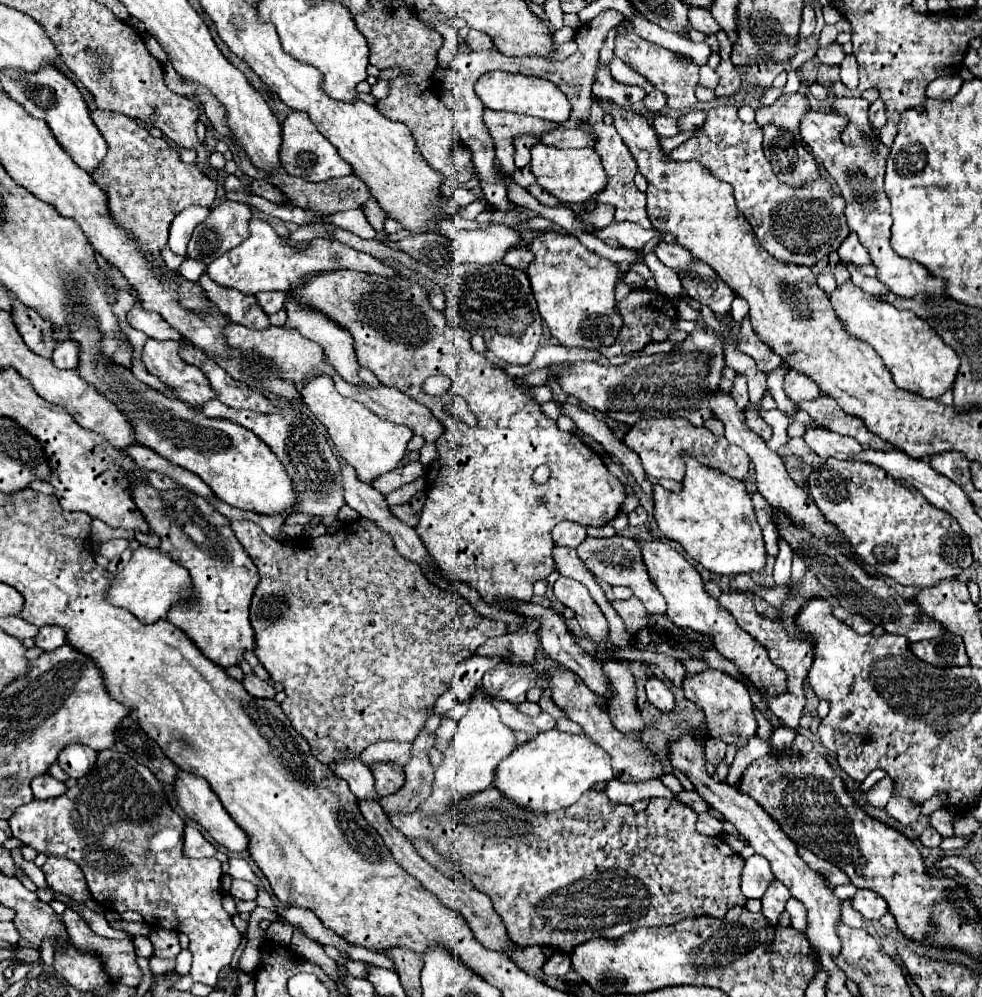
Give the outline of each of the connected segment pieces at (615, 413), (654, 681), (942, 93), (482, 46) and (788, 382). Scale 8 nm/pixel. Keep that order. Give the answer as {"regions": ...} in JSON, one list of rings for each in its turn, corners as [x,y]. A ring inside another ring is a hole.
{"regions":[[[[696,328],[688,334],[684,344],[674,346],[674,350],[668,354],[632,358],[622,366],[580,362],[562,374],[556,374],[556,378],[568,396],[574,396],[582,404],[608,414],[616,422],[632,426],[640,418],[682,416],[700,426],[704,420],[714,418],[714,414],[708,410],[708,402],[718,388],[724,366],[722,340],[712,328]]],[[[652,676],[646,680],[646,696],[654,708],[660,712],[672,712],[674,710],[674,696],[672,690],[660,680],[658,676]]],[[[954,74],[954,76],[942,76],[938,80],[934,80],[928,86],[928,98],[942,98],[942,100],[950,100],[962,86],[962,76]]],[[[470,30],[468,36],[466,36],[466,44],[472,48],[472,50],[492,50],[494,44],[492,44],[492,38],[484,32],[476,32],[476,30]]],[[[790,370],[786,374],[786,380],[784,380],[784,390],[788,394],[788,398],[792,402],[802,402],[802,400],[812,400],[816,396],[820,396],[820,388],[816,386],[816,382],[812,382],[808,376],[796,372],[796,370]]]]}

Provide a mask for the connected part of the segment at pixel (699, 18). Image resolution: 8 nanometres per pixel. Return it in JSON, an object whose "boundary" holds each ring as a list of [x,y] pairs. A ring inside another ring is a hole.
{"boundary":[[[690,8],[688,12],[688,18],[692,22],[692,28],[704,32],[704,34],[718,34],[720,32],[720,26],[718,22],[712,18],[710,10],[704,10],[704,8]]]}

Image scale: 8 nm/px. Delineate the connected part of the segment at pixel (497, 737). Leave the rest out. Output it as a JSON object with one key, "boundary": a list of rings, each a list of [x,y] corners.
{"boundary":[[[472,698],[468,708],[468,714],[458,722],[452,744],[444,752],[444,764],[436,768],[432,794],[426,798],[426,802],[420,804],[420,810],[426,814],[444,814],[452,800],[470,796],[492,786],[500,760],[510,756],[510,752],[518,746],[514,730],[500,722],[496,708],[486,698]]]}

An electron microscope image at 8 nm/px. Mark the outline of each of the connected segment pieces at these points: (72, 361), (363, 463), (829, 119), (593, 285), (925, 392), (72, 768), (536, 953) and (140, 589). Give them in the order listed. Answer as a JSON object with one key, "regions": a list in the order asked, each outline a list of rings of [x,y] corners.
{"regions":[[[[72,340],[56,342],[52,362],[56,368],[76,368],[78,366],[78,346]]],[[[310,374],[300,394],[312,414],[326,426],[340,456],[358,472],[358,478],[362,482],[370,484],[376,476],[394,470],[406,454],[406,444],[412,438],[412,430],[396,426],[392,422],[384,422],[382,418],[376,418],[376,414],[372,414],[364,404],[340,396],[330,376]]],[[[808,110],[800,118],[800,136],[806,146],[806,150],[820,160],[824,170],[828,172],[830,178],[840,188],[842,198],[846,200],[844,216],[848,222],[848,228],[860,236],[860,242],[868,250],[872,264],[878,268],[876,278],[888,286],[892,292],[900,296],[912,296],[920,292],[934,292],[942,294],[944,292],[944,282],[936,282],[934,278],[928,278],[928,270],[924,270],[916,260],[908,260],[892,252],[888,240],[890,240],[890,226],[892,226],[892,216],[890,216],[890,200],[884,192],[884,166],[888,158],[888,148],[878,140],[878,134],[872,132],[868,138],[876,144],[872,146],[850,146],[842,142],[842,132],[848,126],[848,118],[840,114],[822,114]]],[[[546,232],[532,240],[530,250],[536,254],[528,266],[528,278],[532,284],[538,312],[546,322],[550,334],[562,346],[578,346],[598,350],[616,342],[622,316],[616,314],[616,284],[624,278],[624,272],[616,262],[590,252],[574,234]]],[[[852,282],[838,286],[830,294],[830,302],[848,334],[868,342],[880,354],[900,388],[920,394],[922,398],[940,398],[946,390],[952,390],[960,358],[944,344],[942,338],[938,338],[938,334],[934,334],[932,328],[928,328],[924,320],[914,316],[910,310],[896,310],[894,306],[880,302],[876,296],[856,288]]],[[[72,744],[66,746],[60,756],[58,756],[58,764],[62,766],[62,770],[72,776],[72,778],[82,778],[96,762],[96,752],[84,744]]],[[[518,946],[514,952],[508,954],[526,974],[530,976],[536,976],[538,980],[544,978],[544,972],[542,972],[542,964],[544,964],[544,954],[542,954],[542,948],[540,946]]],[[[140,546],[138,550],[132,552],[132,558],[126,564],[126,568],[114,576],[114,582],[106,594],[106,600],[112,606],[126,608],[140,622],[154,624],[160,618],[164,618],[166,612],[180,600],[182,602],[192,600],[192,578],[188,570],[178,562],[174,562],[168,554],[162,554],[158,548]]]]}

